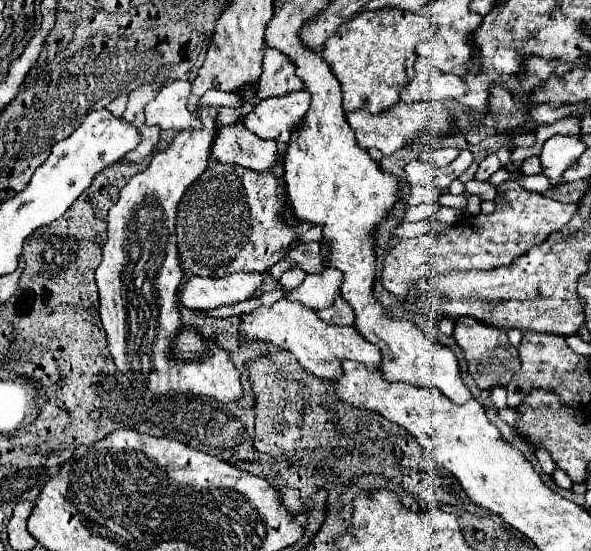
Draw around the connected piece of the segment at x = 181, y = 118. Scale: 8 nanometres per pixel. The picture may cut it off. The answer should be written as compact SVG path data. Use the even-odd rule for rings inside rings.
M175 80L165 84L159 94L145 106L145 116L149 126L159 126L161 130L183 130L191 128L195 114L187 110L187 98L191 94L189 80Z

